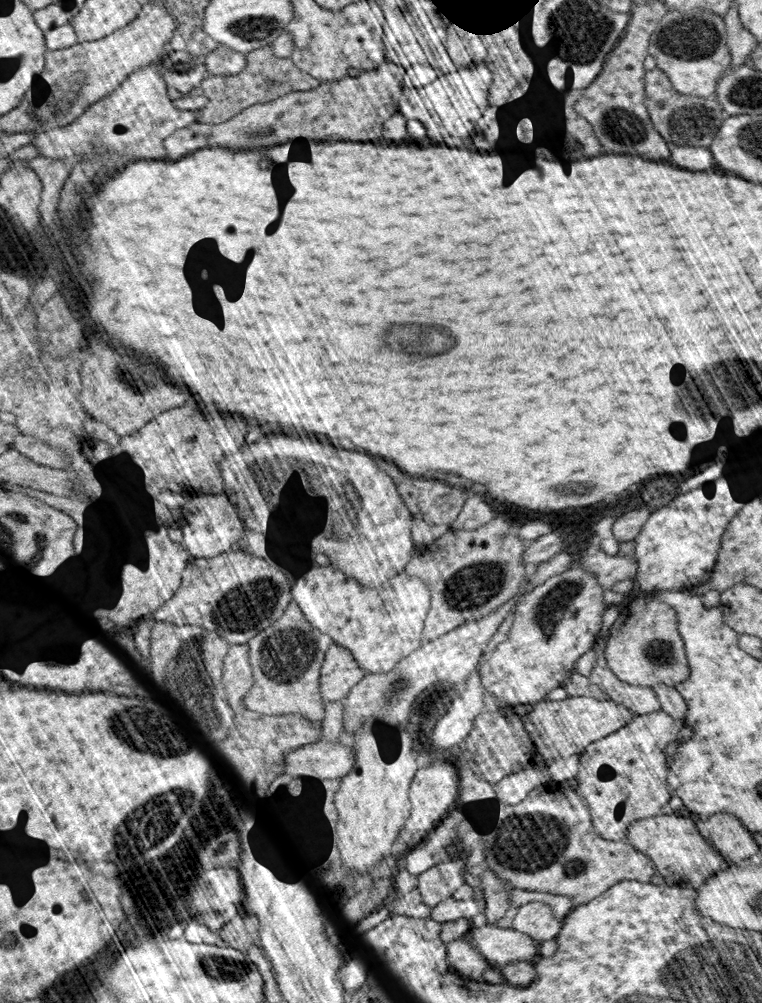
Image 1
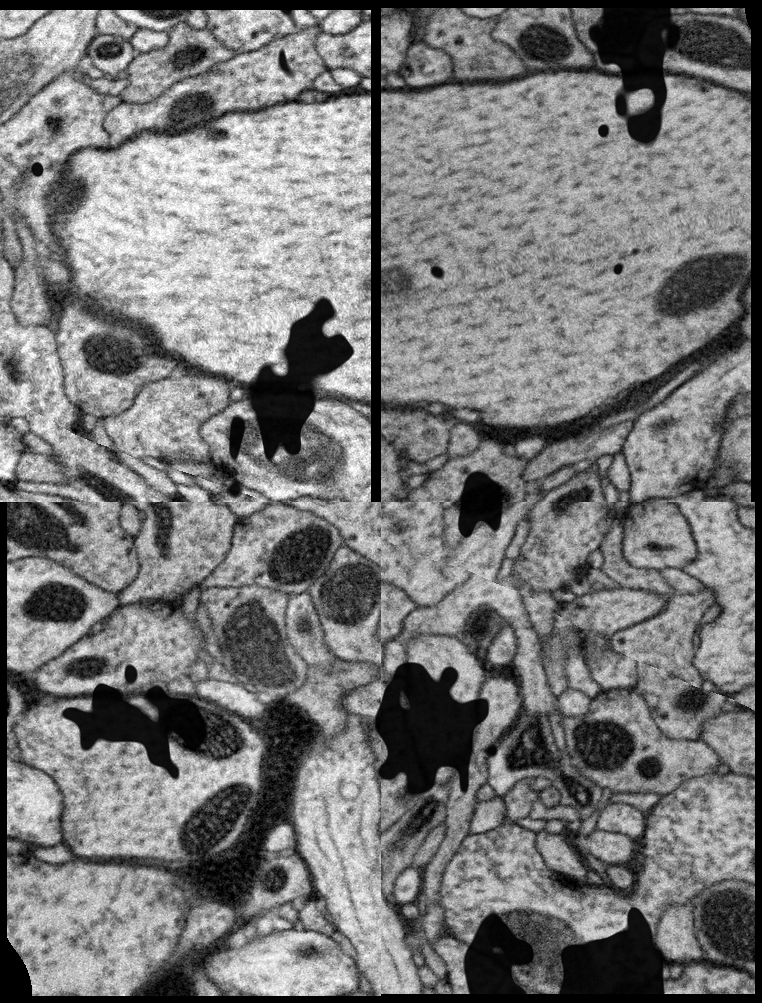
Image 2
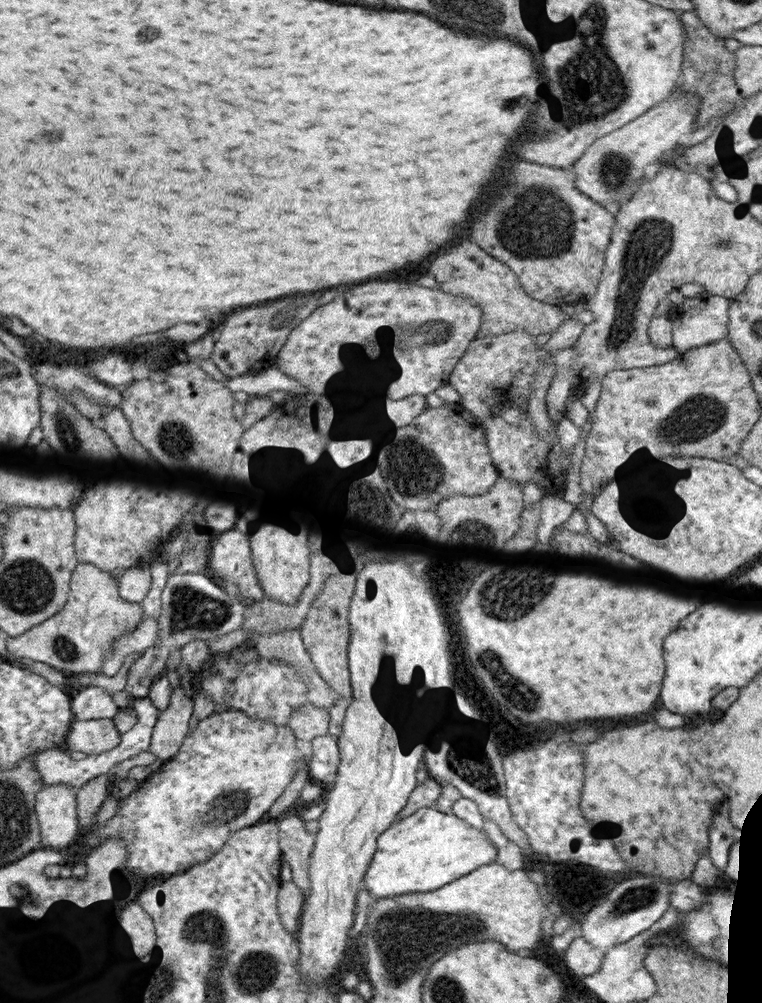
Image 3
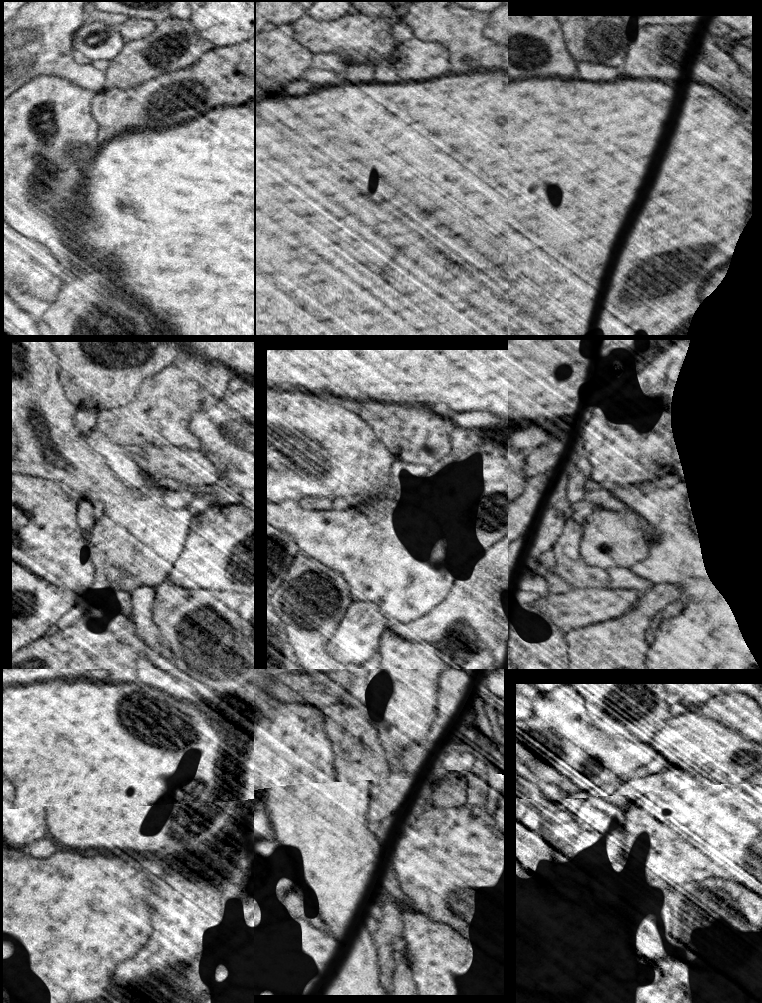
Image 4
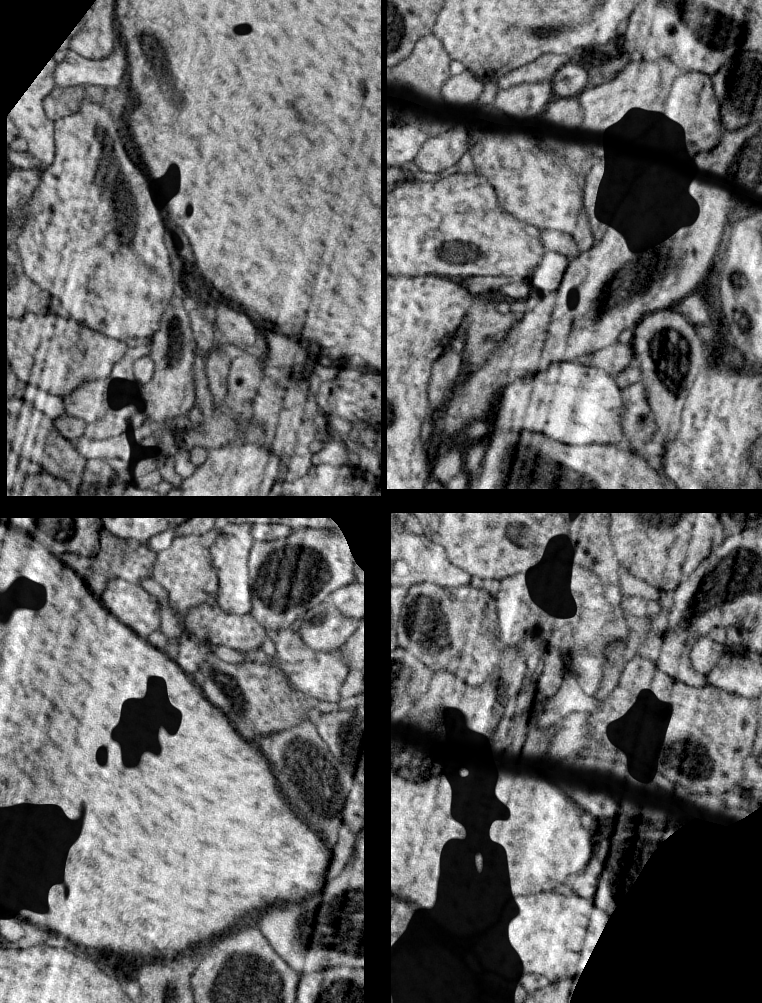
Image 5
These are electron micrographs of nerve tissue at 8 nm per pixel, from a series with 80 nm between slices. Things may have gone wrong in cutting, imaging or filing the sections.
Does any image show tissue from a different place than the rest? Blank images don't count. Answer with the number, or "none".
none

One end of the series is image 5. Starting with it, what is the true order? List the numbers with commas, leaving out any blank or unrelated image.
5, 3, 4, 2, 1

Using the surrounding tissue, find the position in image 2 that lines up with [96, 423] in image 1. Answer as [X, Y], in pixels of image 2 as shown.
[81, 406]

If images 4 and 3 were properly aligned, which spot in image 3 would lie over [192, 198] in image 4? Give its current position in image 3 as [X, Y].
[451, 97]

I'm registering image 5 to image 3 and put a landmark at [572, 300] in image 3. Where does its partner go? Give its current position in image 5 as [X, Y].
[644, 580]

